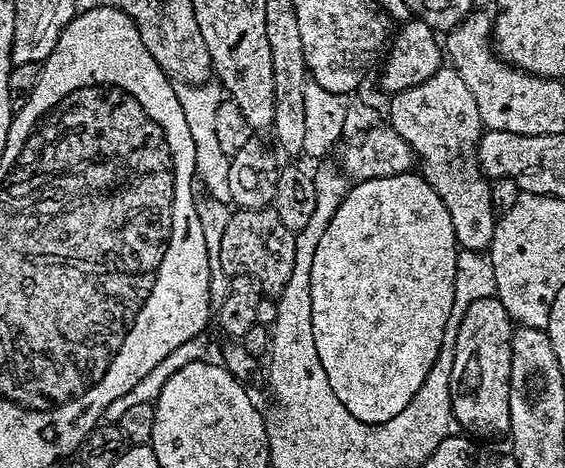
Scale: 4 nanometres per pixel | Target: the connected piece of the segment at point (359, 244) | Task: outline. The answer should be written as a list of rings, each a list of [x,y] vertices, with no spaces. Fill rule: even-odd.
[[[414,170],[388,178],[357,181],[347,191],[336,214],[332,214],[332,222],[328,222],[328,230],[324,230],[320,246],[316,246],[316,255],[312,258],[312,334],[316,338],[316,354],[320,354],[320,366],[324,366],[324,374],[328,374],[328,386],[332,386],[336,398],[344,402],[344,410],[360,418],[360,422],[383,424],[396,418],[396,414],[403,412],[424,386],[424,378],[428,378],[447,343],[446,327],[450,324],[450,315],[456,311],[454,283],[458,273],[456,258],[459,251],[460,245],[452,226],[452,214],[448,214],[448,206],[444,206],[440,194],[436,194],[428,181]]]

